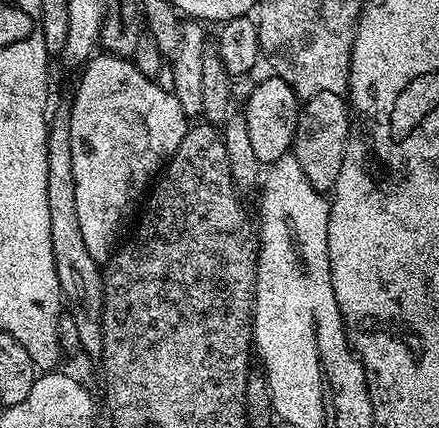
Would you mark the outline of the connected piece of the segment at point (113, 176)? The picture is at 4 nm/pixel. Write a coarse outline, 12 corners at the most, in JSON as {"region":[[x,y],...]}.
{"region":[[102,52],[68,110],[92,260],[119,245],[188,129],[173,92]]}

